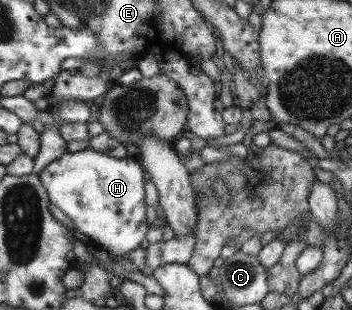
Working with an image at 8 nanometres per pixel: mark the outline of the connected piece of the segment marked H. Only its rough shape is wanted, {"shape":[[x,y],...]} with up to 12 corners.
{"shape":[[66,151],[38,173],[47,198],[110,256],[146,236],[144,171]]}

